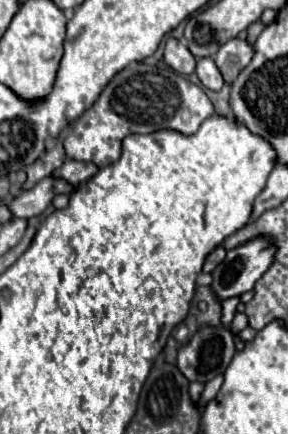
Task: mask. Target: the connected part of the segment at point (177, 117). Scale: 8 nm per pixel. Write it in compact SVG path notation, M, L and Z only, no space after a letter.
M131 63L119 71L103 89L99 99L69 125L63 135L65 153L69 159L93 161L99 167L107 167L121 157L121 141L129 133L155 133L157 129L171 129L181 135L193 135L199 125L213 115L215 107L205 91L183 75L177 75L165 63Z

